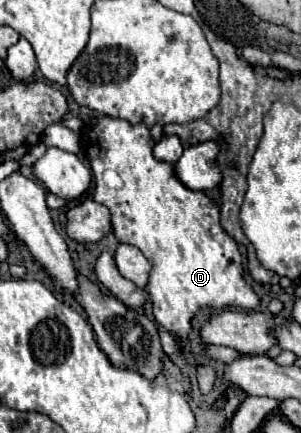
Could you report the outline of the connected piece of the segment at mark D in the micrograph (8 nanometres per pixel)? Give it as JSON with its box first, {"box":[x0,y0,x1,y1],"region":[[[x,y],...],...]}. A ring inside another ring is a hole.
{"box":[81,117,259,349],"region":[[[113,117],[91,119],[89,129],[85,129],[85,133],[81,135],[81,145],[87,149],[93,177],[95,177],[93,199],[97,203],[103,203],[111,211],[115,237],[121,243],[129,243],[137,247],[151,263],[149,283],[145,289],[149,291],[149,297],[153,303],[153,315],[159,325],[163,325],[167,331],[177,335],[181,349],[187,343],[187,337],[193,329],[191,321],[199,309],[203,307],[255,309],[259,305],[259,295],[243,277],[239,247],[219,225],[217,203],[213,203],[203,191],[187,189],[175,177],[171,163],[163,163],[153,157],[151,151],[155,141],[145,123],[133,125],[129,121],[113,119]]]}

